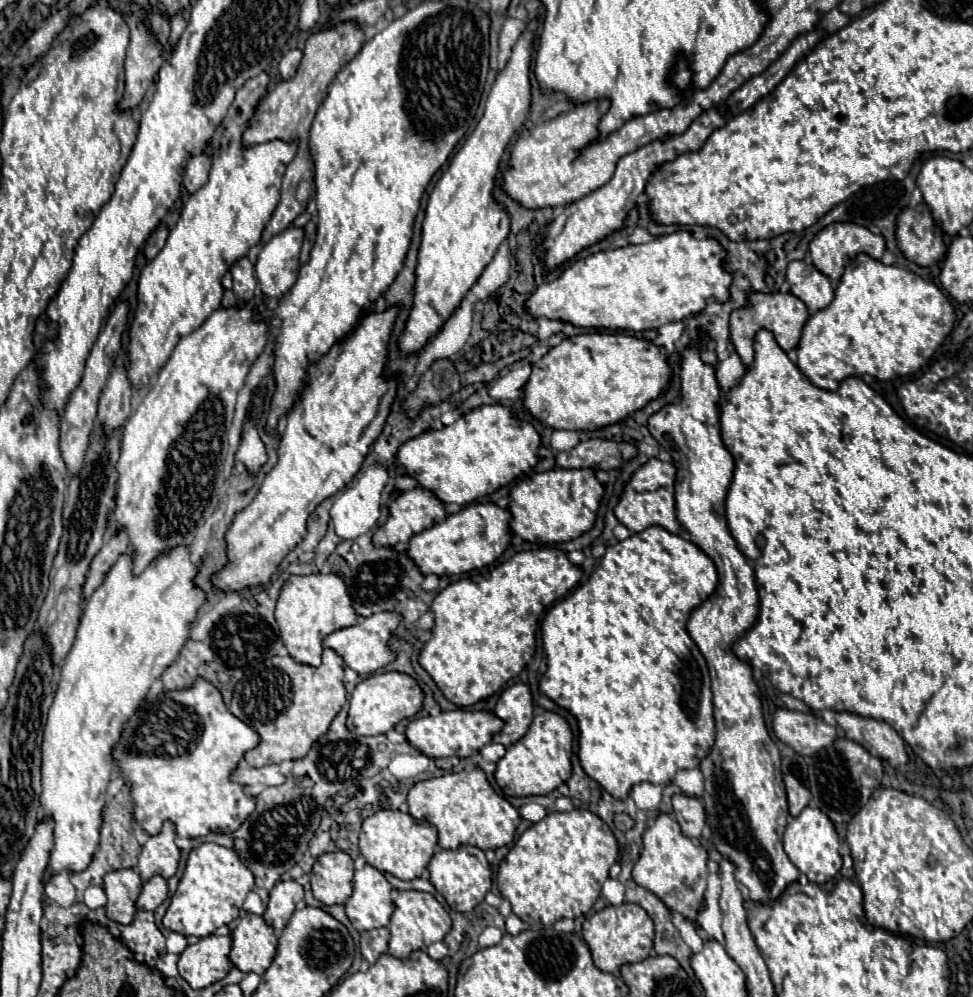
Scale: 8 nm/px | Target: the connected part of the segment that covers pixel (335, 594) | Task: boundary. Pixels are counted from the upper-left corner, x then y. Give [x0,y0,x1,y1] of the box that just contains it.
[275,574,357,666]

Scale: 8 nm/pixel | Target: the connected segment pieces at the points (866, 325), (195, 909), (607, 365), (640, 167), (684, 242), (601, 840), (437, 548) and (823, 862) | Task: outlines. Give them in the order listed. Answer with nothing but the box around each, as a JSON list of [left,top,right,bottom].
[[797,254,955,390],[163,842,253,938],[523,332,669,430],[543,108,729,270],[525,232,733,332],[497,808,617,924],[407,504,509,576],[783,808,841,884]]

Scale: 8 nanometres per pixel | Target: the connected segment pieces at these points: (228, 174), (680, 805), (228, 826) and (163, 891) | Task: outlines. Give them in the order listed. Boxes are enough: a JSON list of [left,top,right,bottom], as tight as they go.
[[127,72,297,390],[671,794,705,838],[111,678,259,838],[137,876,167,910]]

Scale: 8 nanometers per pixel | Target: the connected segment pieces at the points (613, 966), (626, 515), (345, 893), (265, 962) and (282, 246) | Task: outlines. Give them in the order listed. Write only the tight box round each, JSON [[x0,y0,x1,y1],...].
[[583,904,653,974],[613,458,681,534],[311,852,353,904],[229,914,277,974],[255,226,303,298]]

